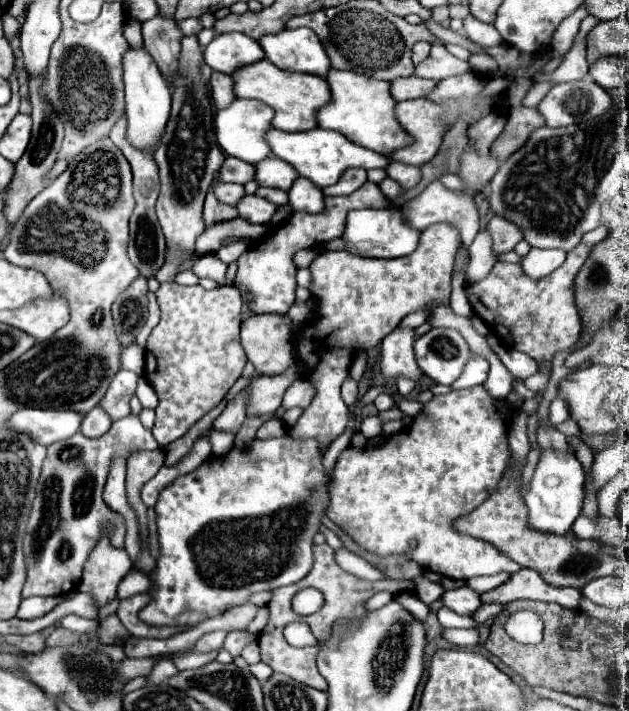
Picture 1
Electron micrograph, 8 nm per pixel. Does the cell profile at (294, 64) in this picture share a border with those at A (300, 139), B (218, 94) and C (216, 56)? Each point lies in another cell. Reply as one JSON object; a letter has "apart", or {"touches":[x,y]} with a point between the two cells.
{"A":"apart","B":"apart","C":{"touches":[261,48]}}

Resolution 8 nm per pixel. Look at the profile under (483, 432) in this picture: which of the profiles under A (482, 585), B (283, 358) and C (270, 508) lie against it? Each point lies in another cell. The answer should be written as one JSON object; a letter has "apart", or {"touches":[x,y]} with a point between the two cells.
{"A":{"touches":[488,575]},"B":"apart","C":{"touches":[329,494]}}

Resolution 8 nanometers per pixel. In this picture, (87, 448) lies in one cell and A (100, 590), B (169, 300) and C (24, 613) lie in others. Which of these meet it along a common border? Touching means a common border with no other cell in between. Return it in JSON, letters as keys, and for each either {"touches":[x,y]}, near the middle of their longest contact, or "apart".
{"A":{"touches":[85,561]},"B":{"touches":[155,439]},"C":{"touches":[42,596]}}

